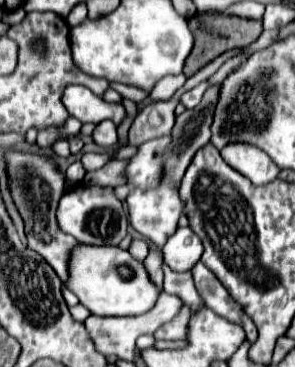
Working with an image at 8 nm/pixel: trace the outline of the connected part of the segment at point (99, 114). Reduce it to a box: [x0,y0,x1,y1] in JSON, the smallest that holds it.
[63,85,127,125]

